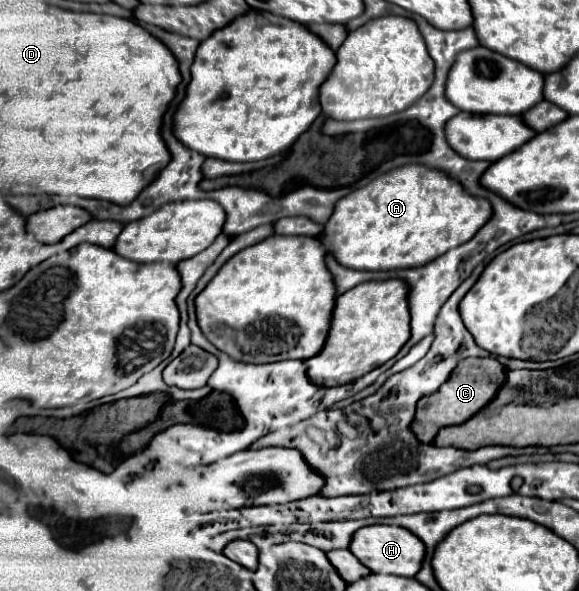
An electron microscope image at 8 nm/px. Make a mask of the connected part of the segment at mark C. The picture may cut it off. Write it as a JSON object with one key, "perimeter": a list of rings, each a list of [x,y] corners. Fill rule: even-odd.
{"perimeter":[[[494,357],[464,359],[462,363],[458,363],[458,367],[450,375],[450,379],[434,395],[426,395],[418,401],[412,431],[416,433],[416,437],[422,443],[434,443],[434,439],[442,427],[460,425],[460,423],[468,421],[472,415],[476,415],[482,407],[486,407],[498,395],[504,381],[506,381],[506,367],[498,359],[494,359]]]}

